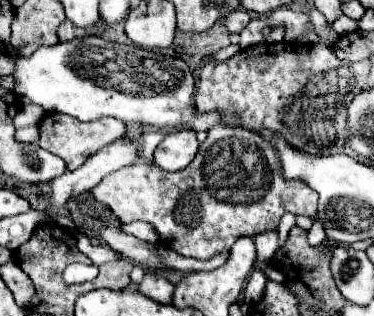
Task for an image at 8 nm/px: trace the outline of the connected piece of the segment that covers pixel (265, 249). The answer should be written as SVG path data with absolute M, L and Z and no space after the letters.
M263 232L263 234L255 236L255 246L257 246L257 260L267 262L279 248L277 232Z

